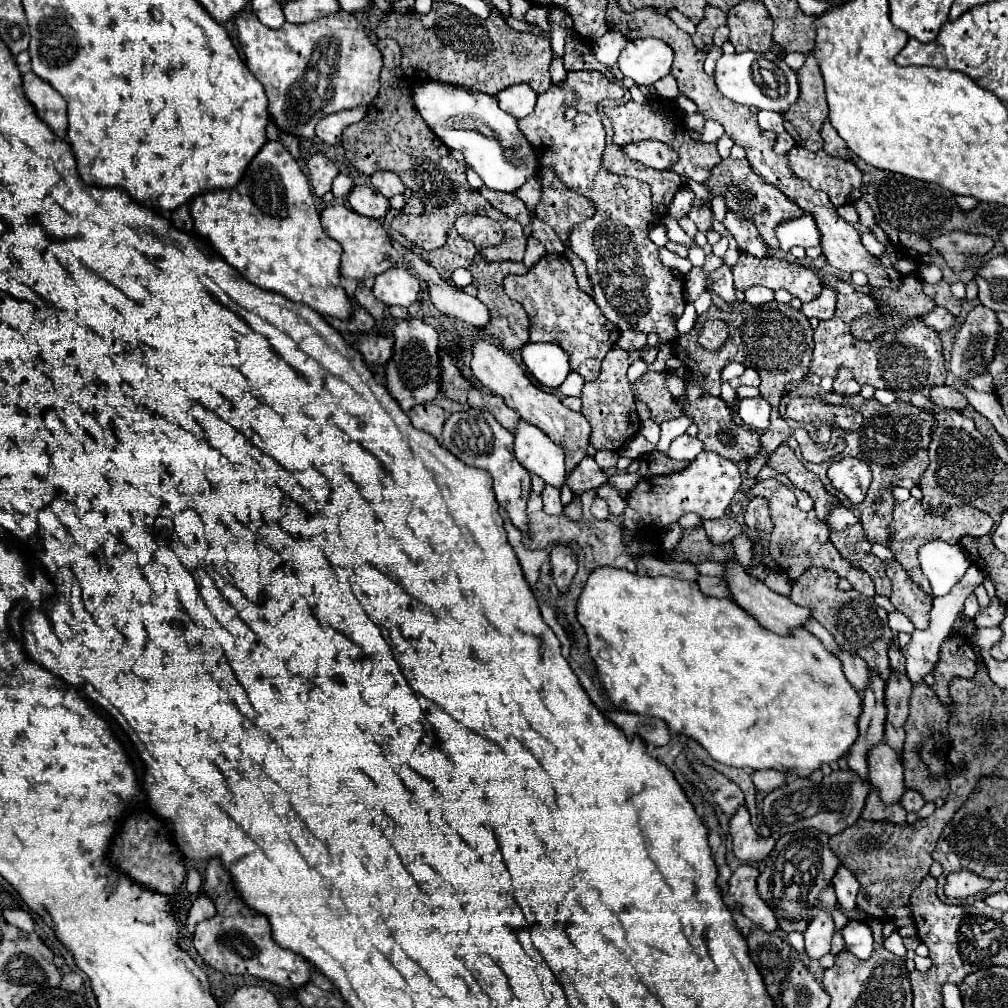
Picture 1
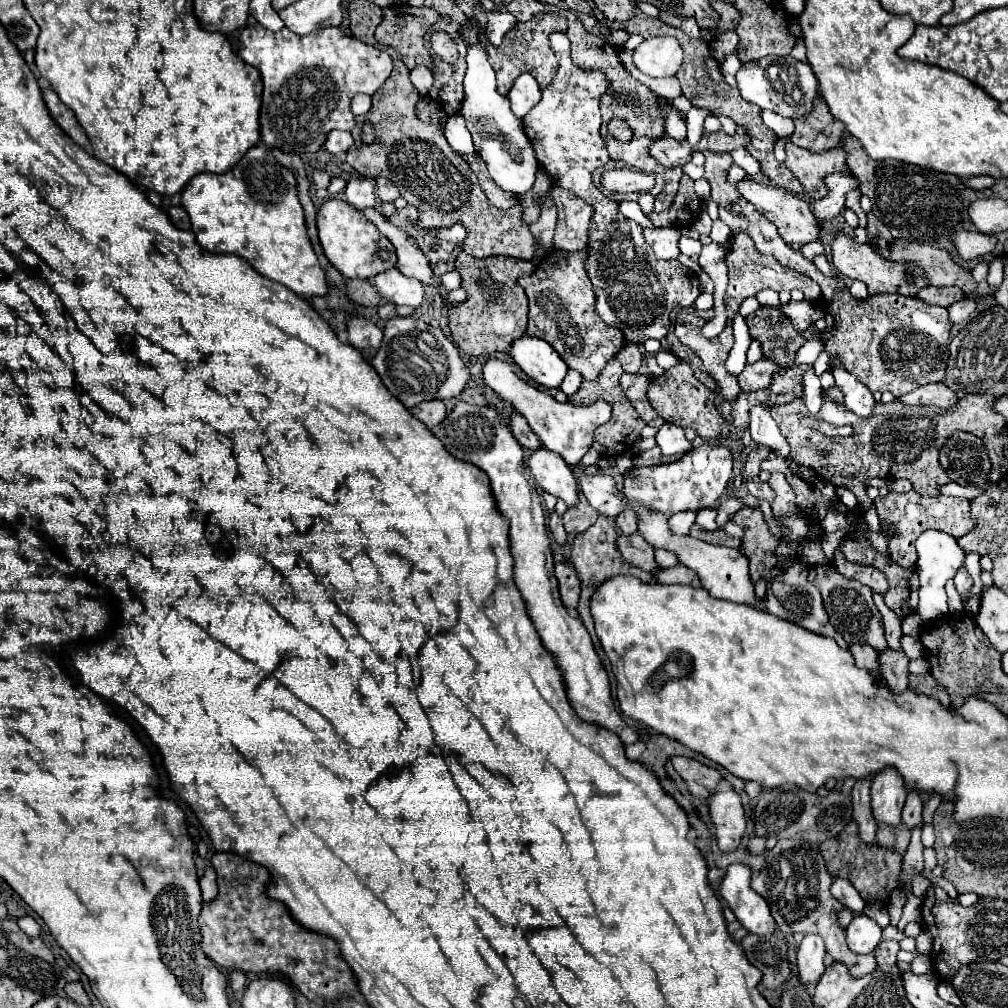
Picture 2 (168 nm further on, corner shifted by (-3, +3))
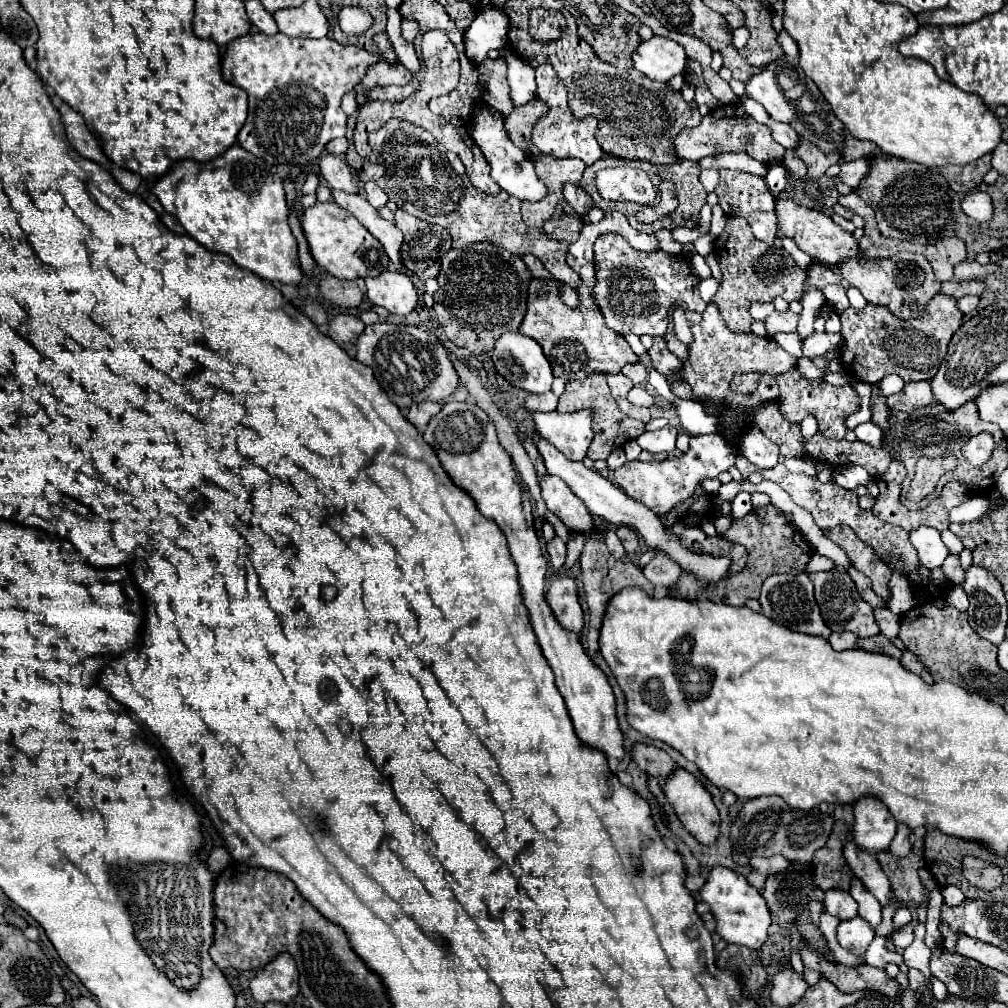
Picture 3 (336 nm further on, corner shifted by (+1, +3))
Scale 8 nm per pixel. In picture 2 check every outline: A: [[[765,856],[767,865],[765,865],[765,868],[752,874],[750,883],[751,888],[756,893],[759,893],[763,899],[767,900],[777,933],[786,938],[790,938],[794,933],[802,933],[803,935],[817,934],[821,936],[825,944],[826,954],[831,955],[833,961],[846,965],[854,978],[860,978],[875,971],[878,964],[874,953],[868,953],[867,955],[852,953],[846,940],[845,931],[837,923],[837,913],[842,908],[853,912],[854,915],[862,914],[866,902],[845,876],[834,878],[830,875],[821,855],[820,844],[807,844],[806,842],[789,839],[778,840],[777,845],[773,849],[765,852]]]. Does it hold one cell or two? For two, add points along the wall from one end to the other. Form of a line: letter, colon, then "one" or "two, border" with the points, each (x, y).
A: two, border (834, 878), (829, 887), (830, 894), (842, 907)

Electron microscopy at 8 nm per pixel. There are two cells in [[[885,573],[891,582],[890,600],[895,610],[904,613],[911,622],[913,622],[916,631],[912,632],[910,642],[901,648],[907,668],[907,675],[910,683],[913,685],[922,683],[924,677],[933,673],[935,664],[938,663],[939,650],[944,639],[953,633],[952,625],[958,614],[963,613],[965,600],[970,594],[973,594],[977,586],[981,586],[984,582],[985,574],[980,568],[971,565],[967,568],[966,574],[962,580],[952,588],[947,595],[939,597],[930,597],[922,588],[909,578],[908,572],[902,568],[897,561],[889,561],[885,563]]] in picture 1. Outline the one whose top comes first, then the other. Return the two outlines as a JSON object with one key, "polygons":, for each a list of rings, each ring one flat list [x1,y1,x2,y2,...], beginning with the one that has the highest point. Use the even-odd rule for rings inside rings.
{"polygons":[[[889,561,885,566,885,573,891,582,889,597,895,610,910,618,916,630,928,628,933,597,916,585,897,561]],[[972,564,967,568,966,574,964,574,962,580,952,588,951,592,944,596,933,597,933,608,932,611,930,611,930,623,928,628,912,632,910,642,901,648,910,683,913,685,922,683,926,675,933,673,933,668,935,668,935,664,938,663,941,644,948,635,953,633,952,625,958,614,960,615,963,613,965,600,967,600,970,594,973,594,977,586,982,585,984,577,984,572]]]}

